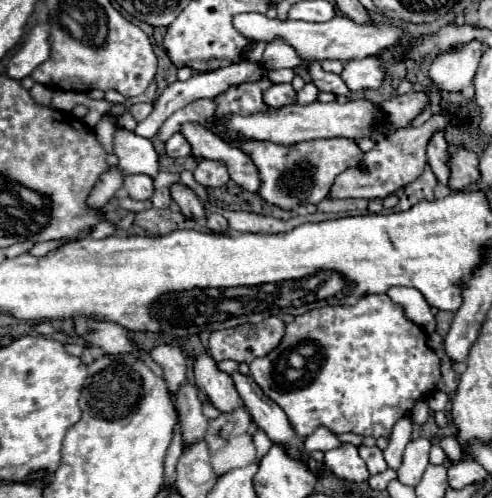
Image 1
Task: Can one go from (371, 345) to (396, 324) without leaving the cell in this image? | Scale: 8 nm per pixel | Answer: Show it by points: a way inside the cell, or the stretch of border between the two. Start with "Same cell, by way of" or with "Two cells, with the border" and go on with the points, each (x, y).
Same cell, by way of (386, 326)

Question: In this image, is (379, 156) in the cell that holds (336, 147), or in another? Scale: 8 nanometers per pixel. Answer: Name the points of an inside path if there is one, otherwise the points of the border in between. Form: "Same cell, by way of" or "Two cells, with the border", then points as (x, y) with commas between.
Two cells, with the border (328, 197), (329, 190), (332, 188), (337, 176), (341, 172), (345, 172), (347, 168), (357, 167), (361, 163), (364, 153)

